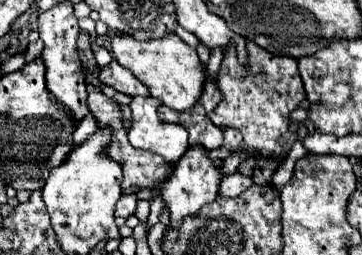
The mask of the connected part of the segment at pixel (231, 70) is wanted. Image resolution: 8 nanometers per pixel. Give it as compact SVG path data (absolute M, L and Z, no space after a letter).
M230 41L230 47L224 49L224 59L218 71L218 87L222 91L222 101L214 111L210 111L210 119L220 129L238 129L250 149L256 149L266 155L284 155L296 141L296 135L288 131L288 113L294 111L300 101L306 99L304 85L298 73L298 61L292 57L272 55L266 49L258 49L258 45L254 45L252 41L246 41L246 51L248 59L246 65L242 65L236 57L234 41Z

